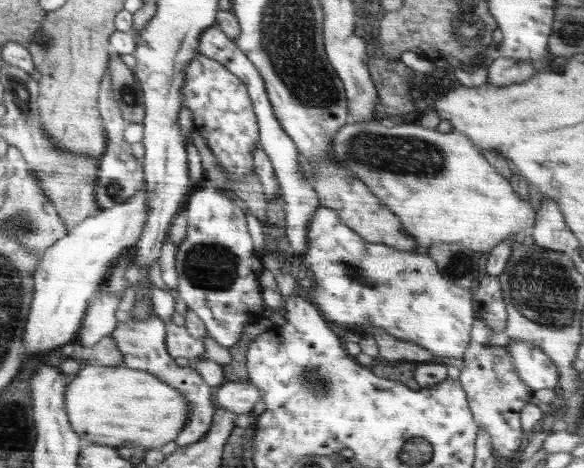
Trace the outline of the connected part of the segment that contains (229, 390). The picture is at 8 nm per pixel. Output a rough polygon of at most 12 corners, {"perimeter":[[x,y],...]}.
{"perimeter":[[228,381],[216,392],[221,408],[250,413],[261,399],[260,387]]}

